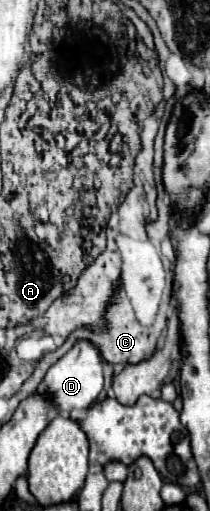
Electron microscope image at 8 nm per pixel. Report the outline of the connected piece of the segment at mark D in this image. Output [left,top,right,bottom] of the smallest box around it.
[44,341,102,411]

